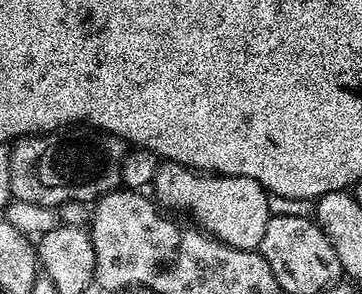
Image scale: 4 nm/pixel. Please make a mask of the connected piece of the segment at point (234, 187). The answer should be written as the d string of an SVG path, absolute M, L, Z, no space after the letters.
M161 163L153 177L151 193L166 210L182 209L190 213L204 232L223 244L236 249L260 250L263 231L267 231L271 216L270 194L255 179L206 175L187 165Z

